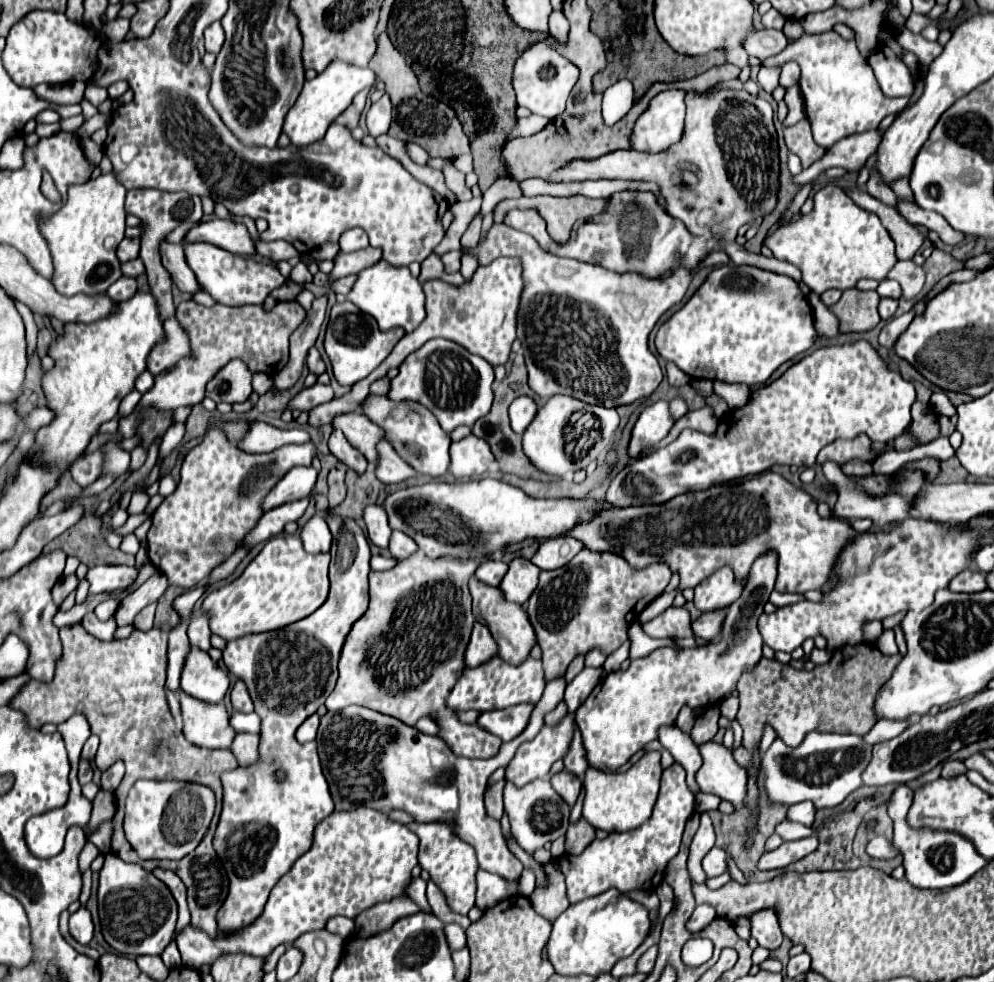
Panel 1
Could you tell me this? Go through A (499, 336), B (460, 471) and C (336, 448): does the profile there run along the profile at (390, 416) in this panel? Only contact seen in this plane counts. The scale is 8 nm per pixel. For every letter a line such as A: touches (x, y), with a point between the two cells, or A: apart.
A: touches (362, 400)
B: touches (449, 454)
C: apart

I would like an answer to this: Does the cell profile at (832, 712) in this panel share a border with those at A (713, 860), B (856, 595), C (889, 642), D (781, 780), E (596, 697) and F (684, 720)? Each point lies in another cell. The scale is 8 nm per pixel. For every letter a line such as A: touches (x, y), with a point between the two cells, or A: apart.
A: apart
B: touches (848, 643)
C: touches (884, 653)
D: touches (816, 731)
E: touches (747, 670)
F: apart

